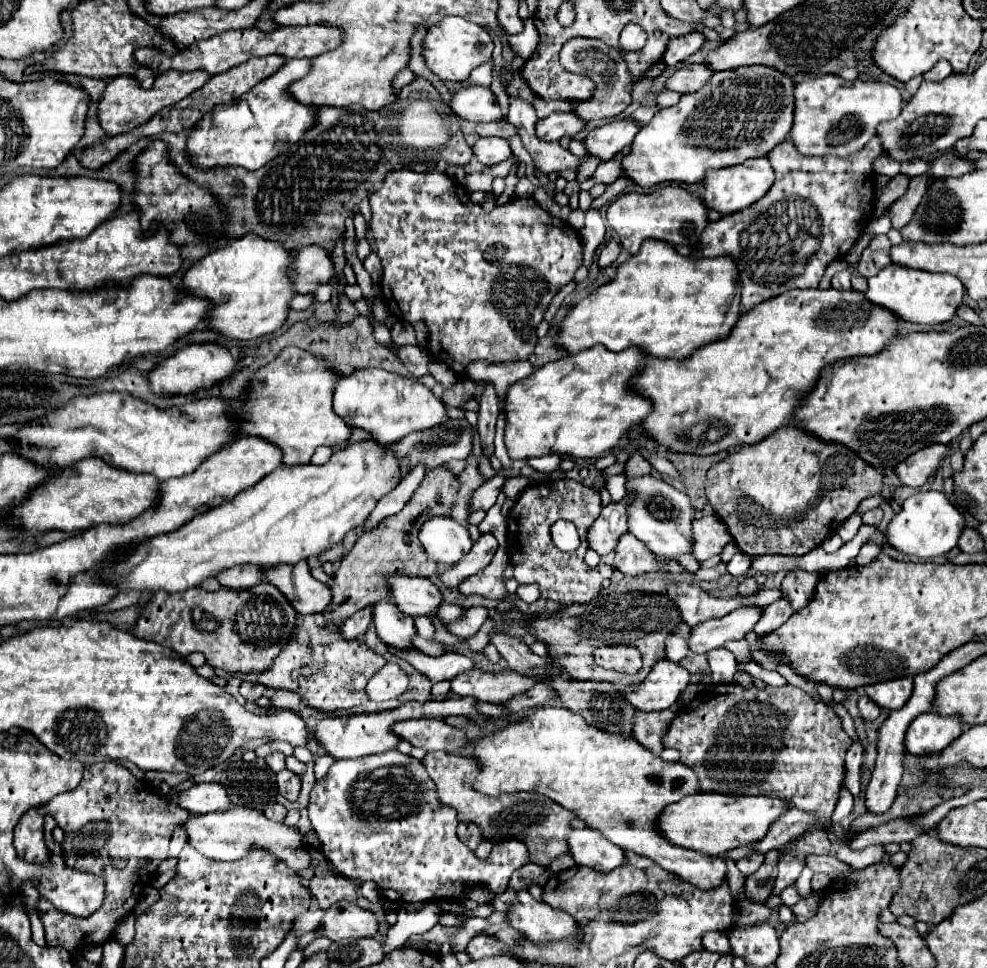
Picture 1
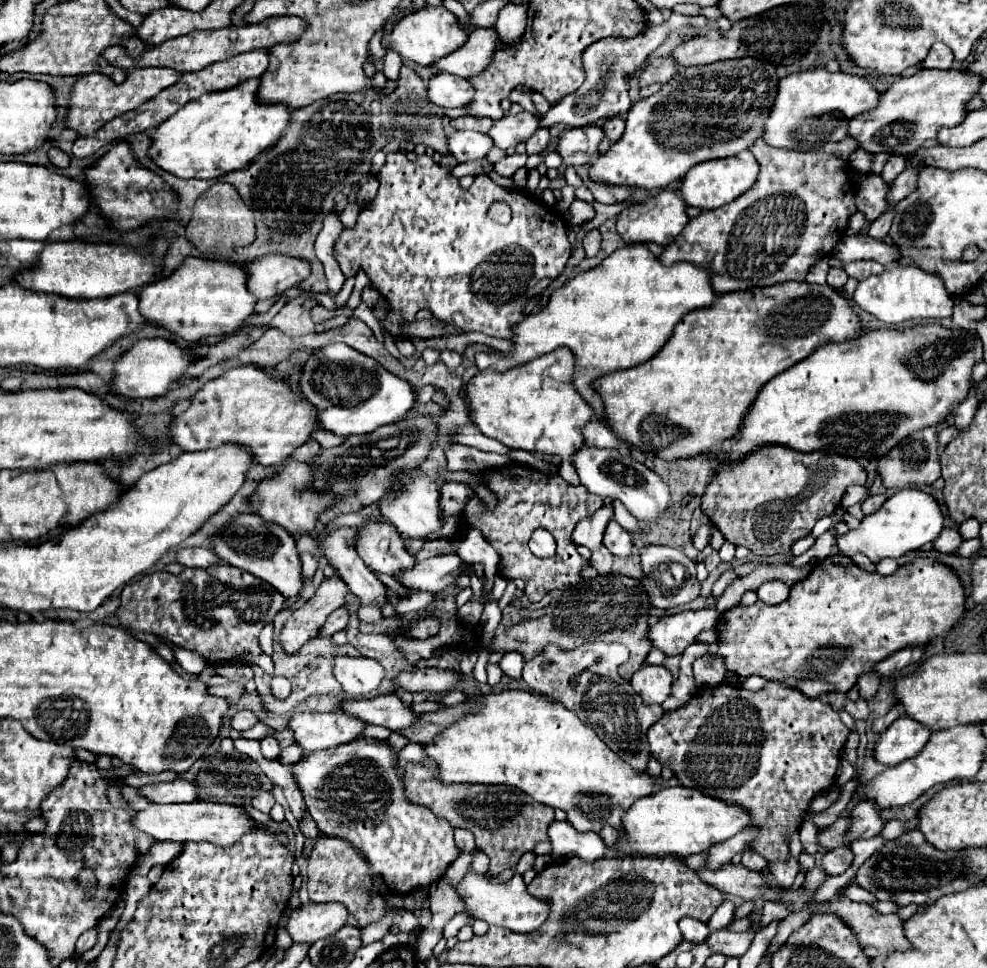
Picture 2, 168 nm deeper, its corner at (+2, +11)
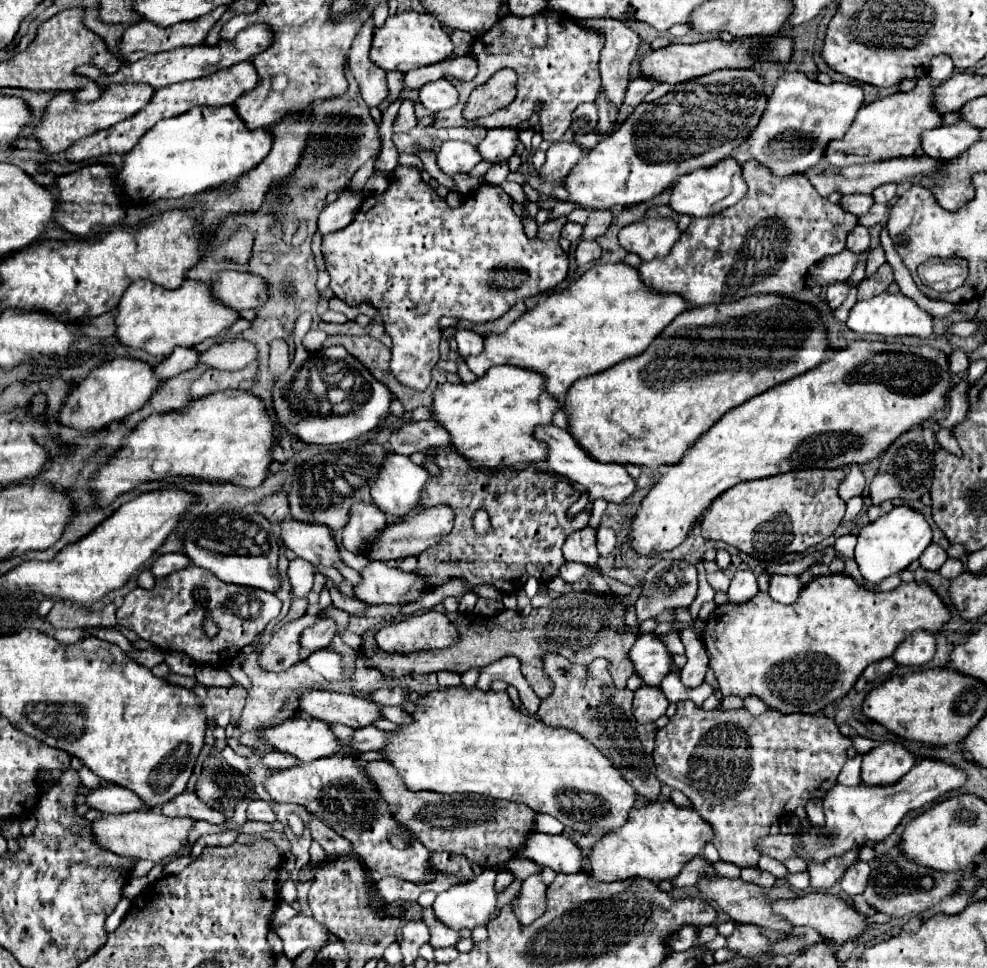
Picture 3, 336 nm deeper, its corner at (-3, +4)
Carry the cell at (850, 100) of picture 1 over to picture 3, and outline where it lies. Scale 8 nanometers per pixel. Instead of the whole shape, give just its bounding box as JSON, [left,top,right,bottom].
[748,72,864,176]

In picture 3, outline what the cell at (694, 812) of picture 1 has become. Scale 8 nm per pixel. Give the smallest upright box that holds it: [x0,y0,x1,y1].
[584,800,712,882]

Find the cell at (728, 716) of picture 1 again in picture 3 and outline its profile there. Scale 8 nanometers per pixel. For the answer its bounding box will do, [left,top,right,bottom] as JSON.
[652,700,852,868]

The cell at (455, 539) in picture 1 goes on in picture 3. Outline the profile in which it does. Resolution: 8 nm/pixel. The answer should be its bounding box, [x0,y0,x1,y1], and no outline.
[370,452,428,518]

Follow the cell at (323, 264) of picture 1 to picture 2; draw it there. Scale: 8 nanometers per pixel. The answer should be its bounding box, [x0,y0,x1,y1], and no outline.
[245,253,311,299]

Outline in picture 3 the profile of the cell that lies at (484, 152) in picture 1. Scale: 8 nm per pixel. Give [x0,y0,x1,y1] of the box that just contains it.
[436,142,480,176]

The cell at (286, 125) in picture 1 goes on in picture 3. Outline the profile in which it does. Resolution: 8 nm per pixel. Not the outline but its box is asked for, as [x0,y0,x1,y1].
[114,106,272,202]

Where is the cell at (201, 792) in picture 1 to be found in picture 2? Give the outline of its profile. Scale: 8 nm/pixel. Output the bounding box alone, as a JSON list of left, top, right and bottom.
[141,777,199,803]

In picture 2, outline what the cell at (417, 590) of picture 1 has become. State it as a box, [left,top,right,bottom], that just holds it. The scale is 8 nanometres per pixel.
[357,523,415,577]

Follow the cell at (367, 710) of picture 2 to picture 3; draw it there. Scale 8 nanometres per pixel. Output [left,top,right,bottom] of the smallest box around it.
[298,690,380,728]

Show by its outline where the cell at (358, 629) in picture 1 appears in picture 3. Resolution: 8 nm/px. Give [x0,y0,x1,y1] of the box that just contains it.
[300,618,336,652]

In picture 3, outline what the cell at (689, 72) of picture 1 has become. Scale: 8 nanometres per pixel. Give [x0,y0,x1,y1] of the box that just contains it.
[616,78,656,126]

